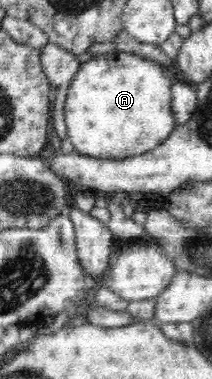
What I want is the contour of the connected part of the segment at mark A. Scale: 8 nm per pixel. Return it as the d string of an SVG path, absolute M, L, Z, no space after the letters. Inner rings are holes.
M120 51L94 55L80 64L68 86L64 106L67 138L76 152L90 157L117 160L149 152L177 127L172 113L173 83L170 71L158 62Z

